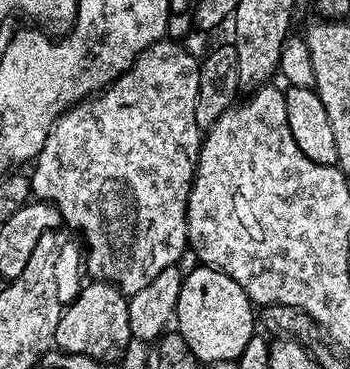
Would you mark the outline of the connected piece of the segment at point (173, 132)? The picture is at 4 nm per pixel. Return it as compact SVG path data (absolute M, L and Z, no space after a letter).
M170 38L158 40L112 84L62 112L49 130L45 146L34 157L35 169L29 172L32 193L52 204L72 233L79 232L75 234L85 249L88 277L114 284L128 298L149 286L161 270L176 267L189 248L187 199L201 143L195 113L199 60L183 46Z

